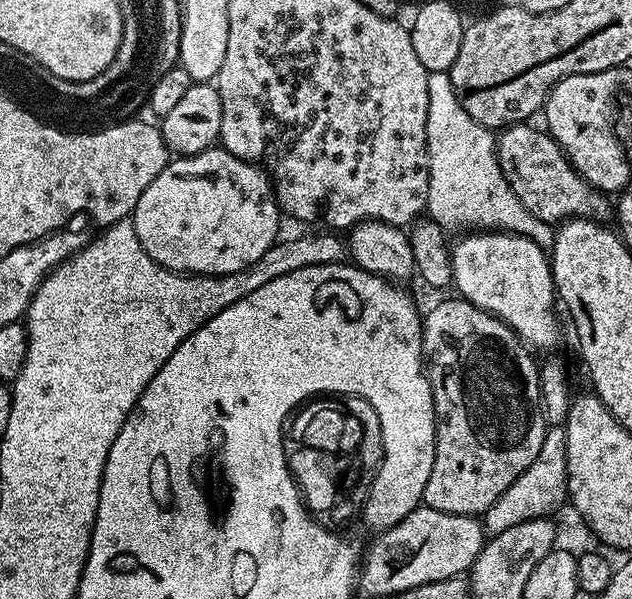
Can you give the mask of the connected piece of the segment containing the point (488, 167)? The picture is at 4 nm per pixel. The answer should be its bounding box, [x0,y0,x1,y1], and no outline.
[427,72,555,250]

